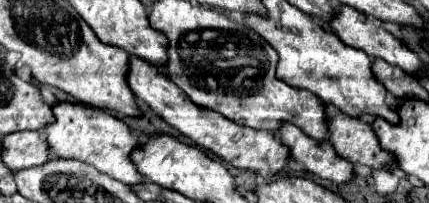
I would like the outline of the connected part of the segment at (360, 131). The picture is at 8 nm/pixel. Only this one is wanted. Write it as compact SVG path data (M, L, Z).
M344 113L328 117L328 141L340 153L340 157L350 163L362 163L370 169L386 167L392 159L388 151L384 151L368 123L362 123L358 117L346 117Z

